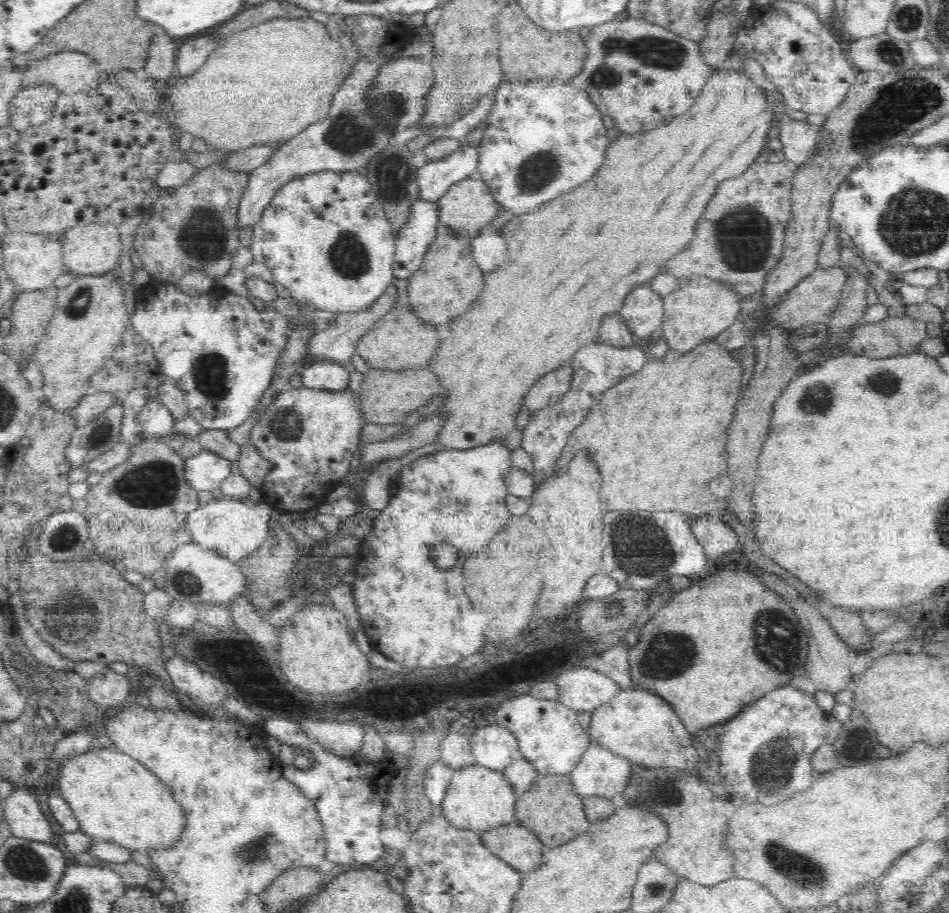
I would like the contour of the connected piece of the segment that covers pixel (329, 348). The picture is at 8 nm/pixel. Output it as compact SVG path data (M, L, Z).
M392 284L389 286L388 290L384 294L382 294L382 296L378 298L377 301L374 301L373 304L370 305L366 310L347 312L347 313L337 313L336 318L329 322L328 328L324 330L318 330L318 331L315 330L307 335L309 338L308 340L309 347L307 348L307 354L303 359L304 363L300 363L295 367L295 373L299 374L299 372L301 371L301 368L305 365L305 362L308 359L320 358L320 359L326 359L329 361L336 361L336 362L347 365L351 360L351 356L354 356L356 352L357 345L358 345L358 342L360 341L360 338L362 338L362 336L366 334L368 330L372 330L376 322L378 322L378 320L380 320L380 318L382 318L384 314L388 314L388 312L390 312L390 310L392 310L393 307L397 306L399 303L400 301L397 298L396 287L394 287L394 285Z

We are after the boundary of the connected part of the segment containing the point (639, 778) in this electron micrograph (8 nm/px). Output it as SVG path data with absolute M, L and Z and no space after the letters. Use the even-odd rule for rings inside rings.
M643 767L641 772L632 771L628 779L628 784L625 786L624 792L621 792L620 796L617 796L617 804L626 802L630 806L642 806L646 808L648 812L660 816L668 828L668 840L662 842L658 847L654 847L654 856L662 864L666 864L668 868L672 868L678 876L684 876L686 880L690 882L696 882L696 884L702 884L702 886L712 886L712 884L718 884L718 882L724 882L728 880L734 872L732 872L732 854L724 850L722 846L722 840L724 840L724 830L726 830L726 822L728 818L724 816L724 808L726 808L726 802L716 796L716 794L710 791L706 781L697 776L696 774L685 774L680 772L680 769L672 770L672 768L648 768Z

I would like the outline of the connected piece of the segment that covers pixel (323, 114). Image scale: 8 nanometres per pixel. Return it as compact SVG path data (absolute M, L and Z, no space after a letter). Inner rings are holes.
M310 16L296 19L279 17L242 26L242 30L225 36L228 40L208 56L204 66L198 68L193 76L182 78L175 75L172 78L168 92L172 94L169 101L173 113L169 122L176 124L182 133L206 140L209 149L216 146L216 149L232 151L254 144L280 146L310 124L329 118L332 94L337 92L344 77L344 51L340 43L334 42L328 34L327 27Z

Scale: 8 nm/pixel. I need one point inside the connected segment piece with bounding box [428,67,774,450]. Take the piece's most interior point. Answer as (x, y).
(654, 186)

